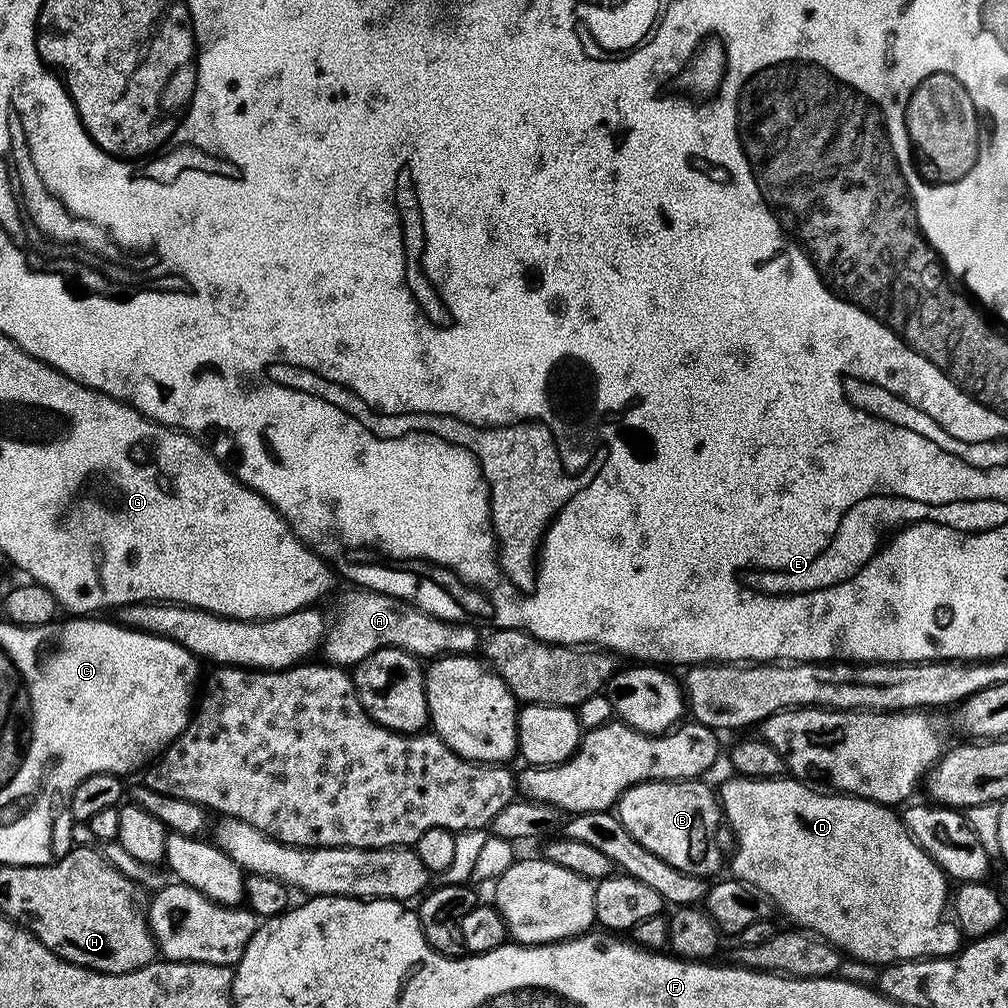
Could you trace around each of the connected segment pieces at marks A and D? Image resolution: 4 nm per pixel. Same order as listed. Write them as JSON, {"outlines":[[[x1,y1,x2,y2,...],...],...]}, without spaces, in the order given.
{"outlines":[[[352,591,356,592,348,592,341,598,336,608,336,620,334,616,324,637,322,656,329,665,361,664,379,648,401,648,421,661,431,662,439,660,441,656,471,656,481,647,481,633,476,633,471,623,439,620,413,604,396,600,393,596,384,596,380,592]],[[733,775,732,780,725,782,718,788,718,799,722,809,723,819,732,827,736,835,736,853,732,856,731,875,735,879,751,884,756,891,767,896,777,909,780,908,789,916,791,923,797,929,816,933,824,940,839,948,841,953,847,954,853,960,865,960,877,966,895,964,901,960,923,960,937,956,955,956,962,947,962,933,956,924,953,913,950,911,950,888,948,892,949,877,932,860,922,846,918,846,899,815,896,816,891,807,886,804,875,804,872,800,863,800,861,796,851,794,832,794,827,796,824,792,815,792,807,788,807,783,796,778,777,778,775,780,755,780,749,776]]]}

